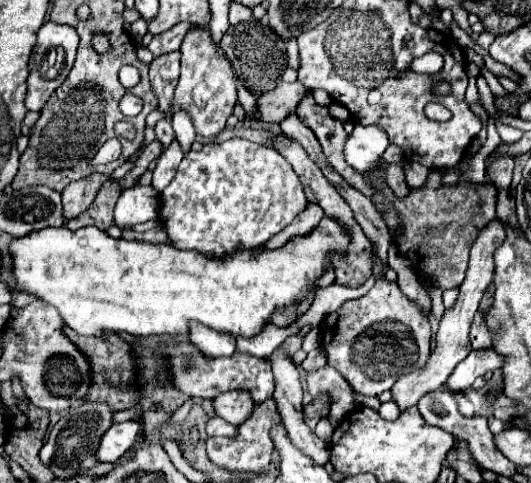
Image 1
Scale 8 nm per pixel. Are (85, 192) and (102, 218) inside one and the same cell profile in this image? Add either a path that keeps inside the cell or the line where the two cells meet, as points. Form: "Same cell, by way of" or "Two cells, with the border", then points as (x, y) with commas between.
Two cells, with the border (67, 221), (76, 218), (76, 216), (88, 210), (89, 205), (92, 205), (98, 192), (100, 192), (100, 188), (107, 181), (111, 181)

